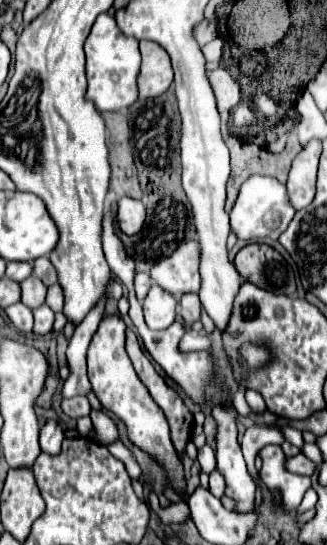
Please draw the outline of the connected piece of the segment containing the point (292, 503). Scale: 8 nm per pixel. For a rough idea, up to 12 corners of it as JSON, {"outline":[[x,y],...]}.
{"outline":[[281,446],[263,448],[261,480],[279,492],[285,508],[301,504],[307,476],[285,468]]}

